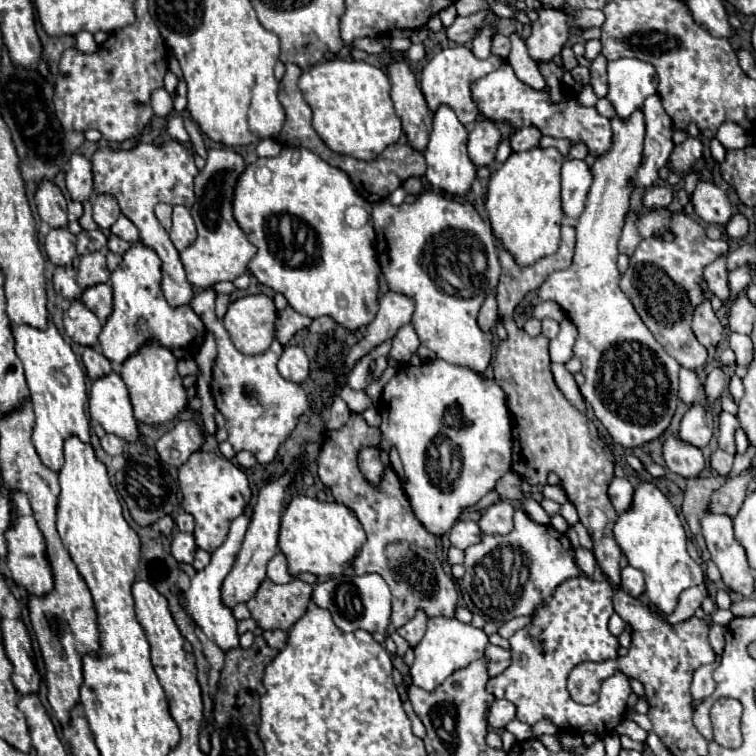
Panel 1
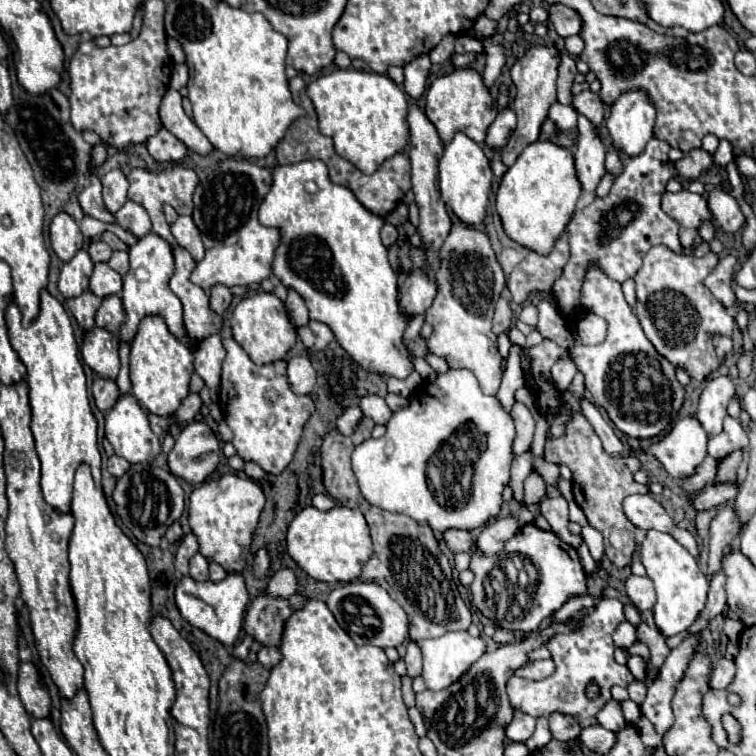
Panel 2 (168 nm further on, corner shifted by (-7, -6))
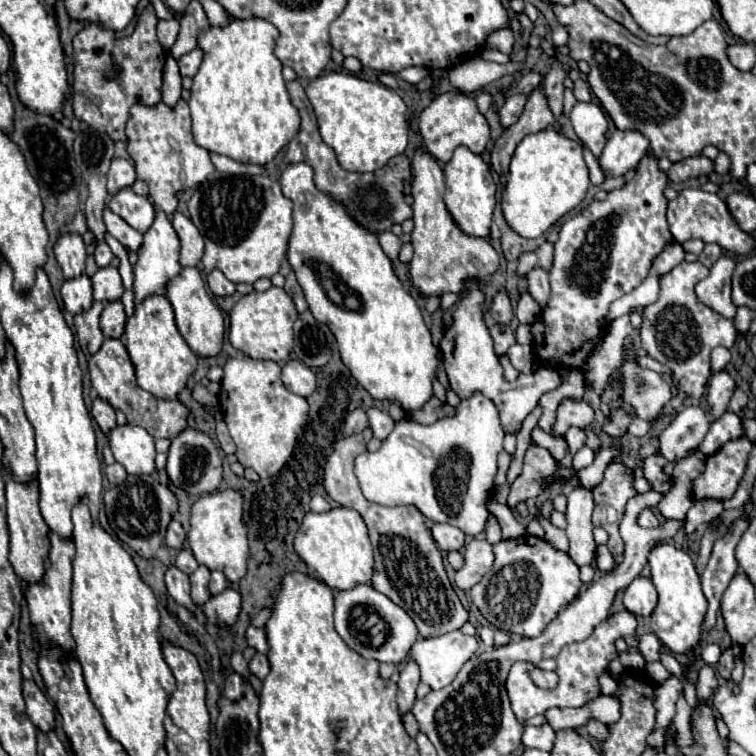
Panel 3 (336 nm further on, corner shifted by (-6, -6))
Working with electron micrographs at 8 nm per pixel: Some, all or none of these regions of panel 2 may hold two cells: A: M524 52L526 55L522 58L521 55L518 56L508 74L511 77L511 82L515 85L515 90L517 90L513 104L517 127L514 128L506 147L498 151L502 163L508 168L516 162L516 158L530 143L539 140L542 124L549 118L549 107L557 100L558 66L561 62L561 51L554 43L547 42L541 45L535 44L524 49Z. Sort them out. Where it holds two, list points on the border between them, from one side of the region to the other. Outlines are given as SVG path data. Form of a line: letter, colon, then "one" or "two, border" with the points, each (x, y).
A: one

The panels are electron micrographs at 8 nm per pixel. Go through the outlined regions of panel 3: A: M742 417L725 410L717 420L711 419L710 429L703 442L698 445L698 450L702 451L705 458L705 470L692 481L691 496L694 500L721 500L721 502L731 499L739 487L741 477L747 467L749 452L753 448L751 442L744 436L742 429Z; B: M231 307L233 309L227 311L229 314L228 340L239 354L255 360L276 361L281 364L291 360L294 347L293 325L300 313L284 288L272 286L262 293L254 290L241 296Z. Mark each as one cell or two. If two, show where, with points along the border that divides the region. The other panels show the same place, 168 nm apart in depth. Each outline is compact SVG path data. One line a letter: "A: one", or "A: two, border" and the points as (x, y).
A: two, border (743, 436), (728, 440), (715, 452), (706, 456)
B: one

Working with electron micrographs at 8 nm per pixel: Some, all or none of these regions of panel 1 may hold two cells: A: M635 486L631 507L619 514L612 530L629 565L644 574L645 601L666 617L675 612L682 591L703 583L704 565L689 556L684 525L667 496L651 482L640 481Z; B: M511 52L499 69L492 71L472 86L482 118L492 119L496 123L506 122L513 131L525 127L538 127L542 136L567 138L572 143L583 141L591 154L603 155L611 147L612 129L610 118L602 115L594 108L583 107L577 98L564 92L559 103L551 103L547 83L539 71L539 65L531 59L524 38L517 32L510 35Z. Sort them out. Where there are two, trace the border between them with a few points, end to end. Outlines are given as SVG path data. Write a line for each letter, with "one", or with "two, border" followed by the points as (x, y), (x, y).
A: one
B: two, border (504, 61), (510, 65), (514, 74), (522, 82), (537, 90), (546, 90)

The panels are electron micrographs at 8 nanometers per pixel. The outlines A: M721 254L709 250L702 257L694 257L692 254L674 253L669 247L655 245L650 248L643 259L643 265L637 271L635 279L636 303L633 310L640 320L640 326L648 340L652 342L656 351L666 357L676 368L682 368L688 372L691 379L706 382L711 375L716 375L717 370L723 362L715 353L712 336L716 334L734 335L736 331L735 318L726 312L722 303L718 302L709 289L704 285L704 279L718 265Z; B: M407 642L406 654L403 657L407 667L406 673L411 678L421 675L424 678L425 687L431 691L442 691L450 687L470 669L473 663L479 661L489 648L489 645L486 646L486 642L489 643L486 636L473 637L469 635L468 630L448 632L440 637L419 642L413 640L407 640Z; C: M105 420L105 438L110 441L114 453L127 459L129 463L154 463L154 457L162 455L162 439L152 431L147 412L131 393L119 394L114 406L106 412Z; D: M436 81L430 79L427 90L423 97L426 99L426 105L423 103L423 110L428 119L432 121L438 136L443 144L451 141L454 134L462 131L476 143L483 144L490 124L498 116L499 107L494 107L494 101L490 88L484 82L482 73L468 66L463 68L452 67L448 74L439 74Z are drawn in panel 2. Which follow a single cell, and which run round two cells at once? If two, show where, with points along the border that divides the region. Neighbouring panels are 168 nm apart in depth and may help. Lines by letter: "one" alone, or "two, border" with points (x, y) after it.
A: one
B: two, border (418, 642), (417, 645), (422, 655), (421, 674)
C: one
D: one

